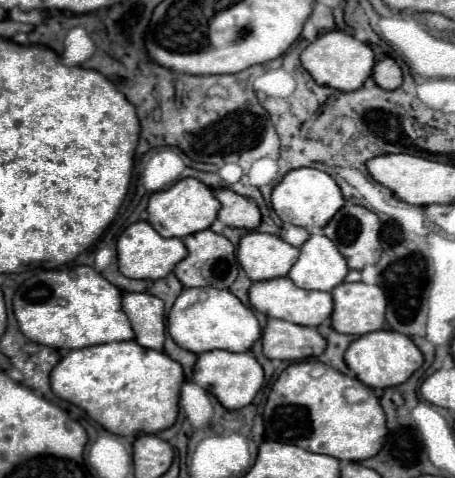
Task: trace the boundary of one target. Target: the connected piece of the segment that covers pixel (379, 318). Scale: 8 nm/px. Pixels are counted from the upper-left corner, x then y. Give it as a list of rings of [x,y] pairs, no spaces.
[[[342,282],[332,290],[332,328],[340,334],[362,336],[384,328],[386,296],[378,286]]]

